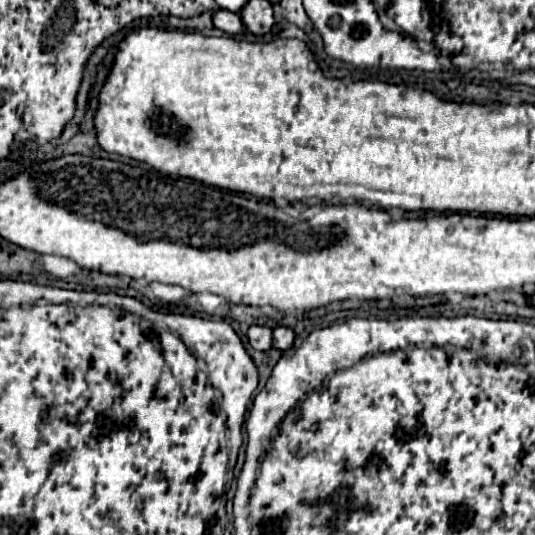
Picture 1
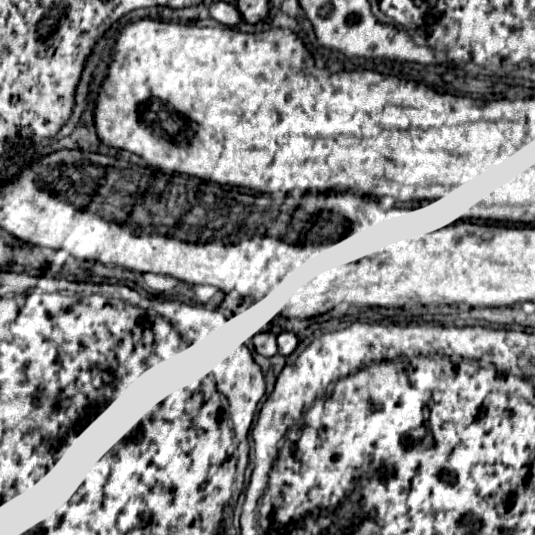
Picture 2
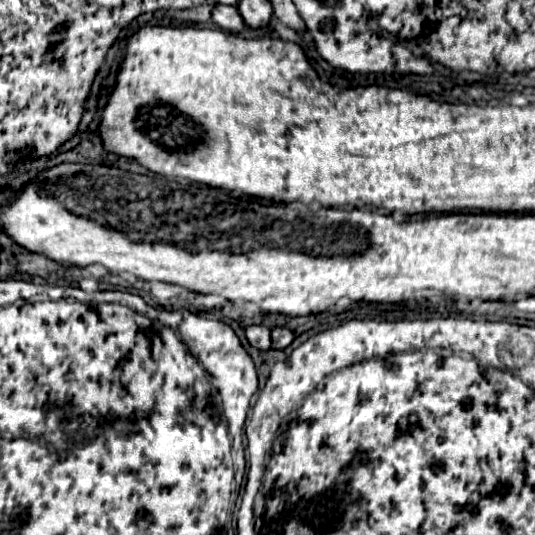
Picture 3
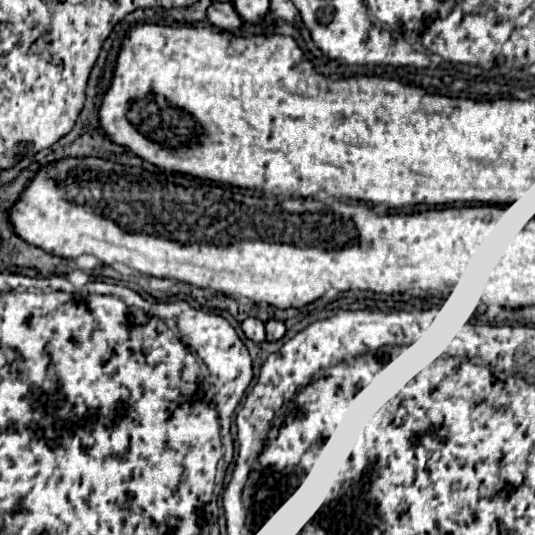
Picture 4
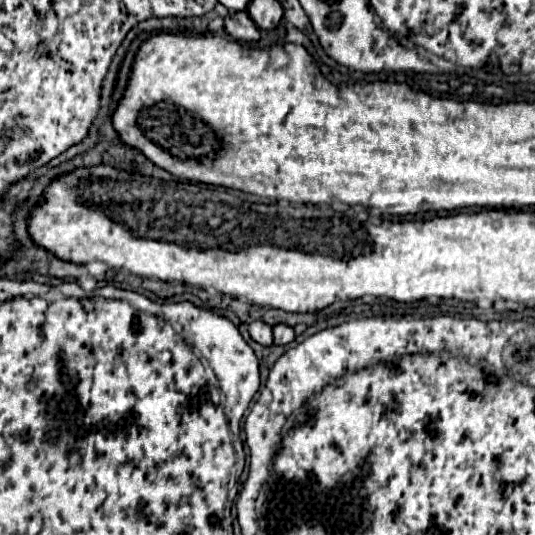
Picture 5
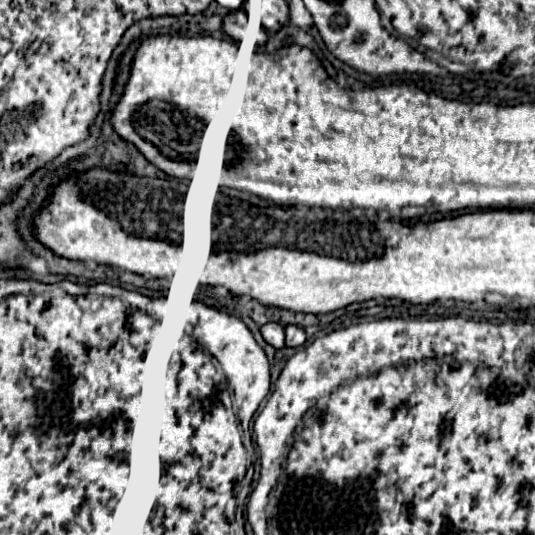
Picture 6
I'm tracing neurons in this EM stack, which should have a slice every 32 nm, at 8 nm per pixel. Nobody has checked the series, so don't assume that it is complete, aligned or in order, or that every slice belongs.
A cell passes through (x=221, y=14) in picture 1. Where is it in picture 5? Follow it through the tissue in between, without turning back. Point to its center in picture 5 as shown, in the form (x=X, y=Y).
(x=239, y=25)

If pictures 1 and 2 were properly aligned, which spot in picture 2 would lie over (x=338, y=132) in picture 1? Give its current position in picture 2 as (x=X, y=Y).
(x=330, y=120)

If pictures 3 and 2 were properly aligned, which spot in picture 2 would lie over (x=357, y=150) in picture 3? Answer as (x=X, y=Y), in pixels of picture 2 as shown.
(x=343, y=134)

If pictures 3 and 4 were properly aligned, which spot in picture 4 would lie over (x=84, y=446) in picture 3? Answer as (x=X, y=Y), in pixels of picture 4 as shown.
(x=73, y=436)

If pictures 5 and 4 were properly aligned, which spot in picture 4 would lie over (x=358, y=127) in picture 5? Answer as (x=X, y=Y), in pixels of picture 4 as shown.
(x=349, y=121)

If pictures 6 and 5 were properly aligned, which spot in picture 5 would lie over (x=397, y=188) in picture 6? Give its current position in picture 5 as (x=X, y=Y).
(x=388, y=186)

